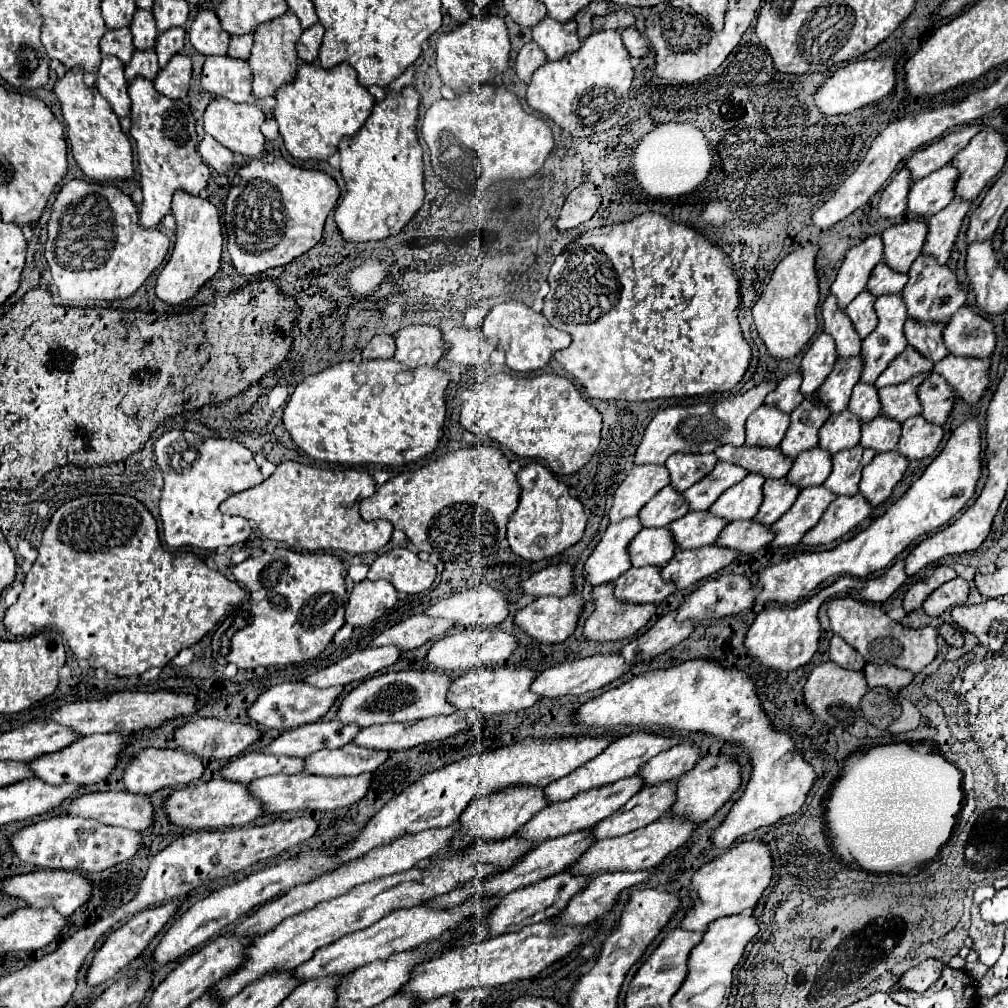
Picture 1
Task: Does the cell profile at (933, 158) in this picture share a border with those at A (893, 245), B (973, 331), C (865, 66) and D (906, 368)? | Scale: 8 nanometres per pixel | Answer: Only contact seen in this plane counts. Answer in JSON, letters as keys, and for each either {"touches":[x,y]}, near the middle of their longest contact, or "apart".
{"A":"apart","B":"apart","C":"apart","D":"apart"}

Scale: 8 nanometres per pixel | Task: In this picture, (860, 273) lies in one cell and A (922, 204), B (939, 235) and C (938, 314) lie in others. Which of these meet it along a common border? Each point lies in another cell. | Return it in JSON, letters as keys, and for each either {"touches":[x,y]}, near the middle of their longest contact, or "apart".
{"A":"apart","B":"apart","C":"apart"}

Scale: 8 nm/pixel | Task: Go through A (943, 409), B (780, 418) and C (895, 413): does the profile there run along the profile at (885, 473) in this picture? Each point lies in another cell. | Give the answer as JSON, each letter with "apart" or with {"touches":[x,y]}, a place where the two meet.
{"A":"apart","B":"apart","C":"apart"}

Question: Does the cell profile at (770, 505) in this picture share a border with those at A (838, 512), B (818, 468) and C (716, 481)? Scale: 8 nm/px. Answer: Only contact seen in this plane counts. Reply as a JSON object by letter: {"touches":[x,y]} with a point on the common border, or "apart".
{"A":"apart","B":{"touches":[792,484]},"C":"apart"}

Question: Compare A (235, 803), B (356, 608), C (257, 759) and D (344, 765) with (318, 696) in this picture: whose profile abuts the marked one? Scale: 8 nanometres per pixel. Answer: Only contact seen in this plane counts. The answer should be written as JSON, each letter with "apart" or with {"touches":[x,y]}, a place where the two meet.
{"A":"apart","B":"apart","C":"apart","D":"apart"}

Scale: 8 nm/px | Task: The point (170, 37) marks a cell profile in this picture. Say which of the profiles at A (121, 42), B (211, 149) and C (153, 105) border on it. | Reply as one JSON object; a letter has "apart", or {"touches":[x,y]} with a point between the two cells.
{"A":"apart","B":"apart","C":"apart"}

